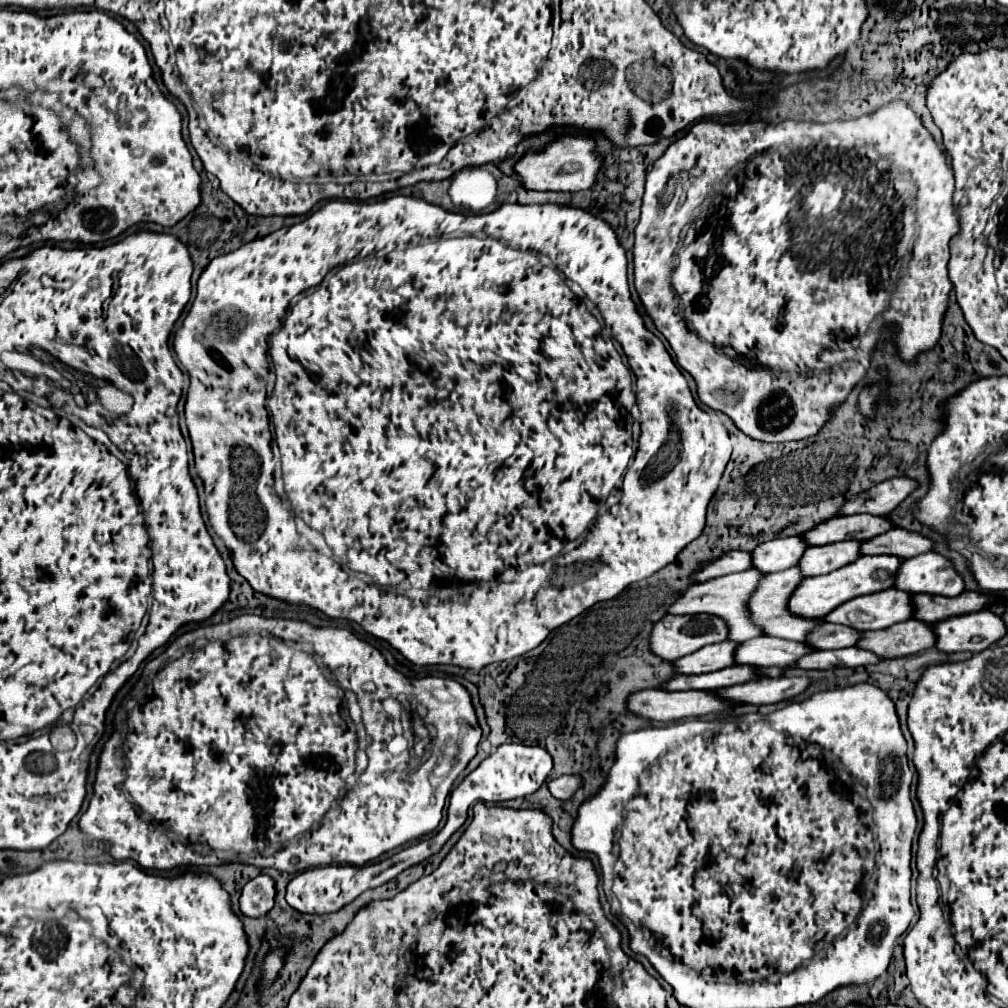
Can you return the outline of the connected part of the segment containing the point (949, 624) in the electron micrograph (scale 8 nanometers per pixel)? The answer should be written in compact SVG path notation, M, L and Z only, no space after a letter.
M978 610L978 612L962 614L956 618L946 618L934 624L934 636L938 634L936 648L942 652L982 652L994 646L1004 636L1004 632L1006 632L1004 622L990 610Z

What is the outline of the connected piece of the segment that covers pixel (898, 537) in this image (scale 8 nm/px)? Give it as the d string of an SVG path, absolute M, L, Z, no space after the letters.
M892 528L880 536L874 536L866 542L860 544L860 554L862 556L880 556L880 554L890 554L898 558L912 558L918 554L924 554L932 548L932 542L928 538L922 538L920 534L902 530L902 528Z

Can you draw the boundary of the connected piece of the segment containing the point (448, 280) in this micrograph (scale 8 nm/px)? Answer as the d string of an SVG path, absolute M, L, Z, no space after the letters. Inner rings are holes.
M392 196L392 198L386 198L386 200L378 200L378 202L352 202L352 200L330 200L330 202L326 202L326 204L324 204L324 206L320 206L320 208L318 208L318 210L314 210L314 212L312 212L312 214L310 214L310 216L308 216L308 218L306 218L306 220L302 220L302 222L298 222L298 224L294 224L294 226L290 226L290 228L280 228L280 230L278 230L278 232L274 232L274 234L268 234L268 236L266 236L266 238L258 238L258 240L254 240L254 242L250 242L250 244L246 244L246 246L242 246L242 248L240 248L240 250L234 250L234 252L230 252L230 254L224 254L224 256L218 256L218 258L214 258L214 260L212 260L212 262L210 262L210 264L208 264L208 266L206 266L206 270L204 270L204 272L202 272L202 276L200 276L200 280L198 280L198 294L196 294L196 300L194 300L194 304L192 304L192 308L190 308L190 312L188 312L188 316L186 316L186 320L184 320L184 324L182 324L182 328L180 328L180 330L178 330L178 332L176 332L176 336L174 336L174 344L176 344L176 354L178 354L178 358L180 358L180 362L182 362L182 364L184 364L184 368L186 368L186 370L188 370L188 374L190 374L190 390L188 390L188 398L186 398L186 426L188 426L188 432L190 432L190 440L192 440L192 452L194 452L194 466L196 466L196 472L198 472L198 476L200 476L200 478L202 478L202 482L204 482L204 488L206 488L206 508L208 508L208 516L210 516L210 518L208 518L208 520L210 520L210 526L212 526L212 528L214 528L214 532L216 532L216 534L218 534L218 536L220 536L220 538L222 538L222 540L224 540L224 544L226 544L226 546L228 546L228 550L230 550L230 554L232 554L232 562L234 562L234 568L236 568L236 570L238 570L238 574L240 574L240 576L244 576L244 578L246 578L246 580L248 580L248 584L250 584L250 586L252 586L252 588L254 588L254 590L256 590L256 592L260 592L260 594L266 594L266 596L270 596L270 598L278 598L278 600L284 600L284 602L288 602L288 604L306 604L306 606L312 606L312 608L316 608L316 610L320 610L320 612L324 612L324 614L326 614L326 616L328 616L328 618L336 618L336 620L338 620L338 618L344 618L344 620L352 620L352 622L358 622L358 624L360 624L360 626L362 626L362 628L364 628L364 632L368 632L368 634L372 634L372 636L374 636L374 638L380 638L380 640L386 640L386 642L388 642L388 644L390 644L390 646L392 646L392 648L396 648L396 650L398 650L398 652L400 652L400 654L402 654L402 656L404 656L404 658L406 658L406 660L408 660L408 662L412 662L412 664L416 664L416 666L432 666L432 664L452 664L452 666L460 666L460 668L470 668L470 670L480 670L480 668L484 668L484 666L488 666L488 664L492 664L492 662L504 662L504 660L512 660L512 658L518 658L518 656L522 656L522 654L526 654L526 652L530 652L530 650L534 650L534 648L536 648L536 646L538 646L538 644L540 644L540 642L542 642L542 640L544 640L544 638L546 638L546 636L548 636L548 634L550 634L550 632L552 632L552 630L554 630L554 628L558 628L558 626L562 626L562 624L566 624L566 622L570 622L570 620L572 620L572 618L576 618L576 616L578 616L578 614L580 614L580 612L584 612L584 610L586 610L586 608L590 608L590 606L594 606L594 604L596 604L596 602L604 602L604 600L612 600L612 598L614 598L614 596L618 596L618 594L620 594L620 592L622 592L622 590L624 590L624 588L626 588L626 586L630 586L630 584L634 584L634 582L638 582L638 580L644 580L644 578L648 578L648 576L652 576L652 574L654 574L654 572L658 572L658 570L660 570L660 568L664 568L664 566L666 566L666 564L670 564L670 562L674 562L674 558L676 558L676 556L678 556L678 552L680 552L680 550L682 550L682 548L686 548L686 546L688 546L688 544L690 544L690 542L692 542L692 540L694 540L694 538L698 538L698 536L700 536L700 534L702 534L702 530L704 530L704 520L706 520L706 506L708 506L708 502L710 502L710 498L712 498L712 496L714 496L714 492L716 492L716 488L718 488L718 482L720 482L720 478L722 478L722 472L724 472L724 468L726 468L726 464L728 464L728 460L730 460L730 452L732 452L732 444L730 444L730 438L728 438L728 432L726 432L726 428L724 428L724 426L722 426L722 422L720 422L720 418L718 418L718 416L716 416L716 414L714 414L714 412L706 412L706 410L700 410L700 408L698 408L698 406L696 406L696 402L694 402L694 396L692 396L692 392L690 392L690 388L688 388L688 382L686 382L686 378L684 378L684 376L682 376L682 372L680 372L680 370L678 370L678 366L676 366L676 364L674 364L674 360L672 360L672 356L670 356L670 354L668 354L668 350L666 350L666 348L664 348L664 344L662 344L662 340L660 340L660 338L658 338L658 336L654 336L654 334L652 334L652 332L650 332L650 330L648 330L648 328L646 328L646 326L645 326L645 325L644 325L644 320L642 320L642 316L640 316L640 314L638 314L638 310L636 310L636 304L634 304L634 302L632 302L632 298L630 298L630 290L628 290L628 280L626 280L626 250L624 250L624 248L622 248L622 246L620 246L620 242L618 242L618 238L616 238L616 234L614 234L614 230L612 230L612 228L610 228L610 226L608 226L608 224L606 224L606 222L604 222L604 220L600 220L600 218L596 218L596 216L592 216L592 214L588 214L588 212L584 212L584 210L580 210L580 208L572 208L572 206L563 206L563 205L557 205L557 204L550 204L550 203L548 203L548 204L528 204L528 206L520 206L520 204L504 204L504 206L500 206L500 208L498 208L498 210L494 210L494 212L490 212L490 214L480 214L480 216L467 216L467 215L463 215L463 214L460 214L460 213L456 213L456 214L454 214L454 212L446 212L446 210L444 210L444 208L440 208L440 206L434 206L434 204L428 204L428 202L424 202L424 200L418 200L418 198L408 198L408 196ZM314 284L320 284L320 286L318 286L318 288L316 288L316 290L314 290L314 292L310 292L310 294L306 294L306 296L304 296L304 298L300 298L300 300L298 300L298 302L296 302L296 304L294 304L294 306L292 306L292 308L290 308L290 310L288 310L288 314L286 314L286 308L288 308L288 304L290 304L290 300L292 300L292 298L294 298L294 296L298 296L298 294L300 294L300 292L304 292L304 290L306 290L306 288L314 288ZM220 312L228 312L228 330L226 330L226 328L224 328L224 314L220 314ZM604 322L606 322L606 326L608 326L608 328L610 328L610 332L612 332L612 336L614 336L614 338L616 338L616 340L618 340L618 342L620 342L620 344L621 344L621 346L622 346L622 348L619 348L619 349L618 349L618 350L616 350L616 348L614 348L614 344L613 344L613 342L612 342L612 340L611 340L611 338L610 338L610 337L608 337L608 336L606 336L606 335L607 335L607 334L608 334L608 333L607 333L607 329L606 329L606 327L605 327L605 323L604 323ZM266 336L270 336L270 350L268 350L268 354L270 354L270 360L272 360L272 364L274 364L274 368L276 368L276 386L274 386L274 394L272 394L272 398L270 398L270 410L272 410L272 418L274 418L274 426L276 426L276 442L278 442L278 448L280 448L280 460L282 460L282 471L281 471L281 466L280 466L280 462L279 462L279 459L278 459L278 458L277 458L277 457L275 457L275 455L274 455L274 454L273 454L273 451L272 451L272 440L273 440L273 437L272 437L272 434L271 434L271 433L270 433L270 431L269 431L269 423L270 423L270 420L269 420L269 412L268 412L268 411L267 411L267 407L266 407L266 404L267 404L267 400L266 400L266 378L268 378L268 376L266 376ZM627 358L628 358L628 366L630 366L630 370L632 370L632 372L634 372L634 374L636 374L636 385L632 385L632 376L630 376L630 370L628 370L628 368L626 368L626 366L624 366L624 363L625 363L625 364L627 364ZM574 390L576 390L576 392L578 392L578 400L574 400L574 404L572 404L572 396L574 396ZM554 410L558 410L558 418L550 418L550 416L552 416L552 412L554 412ZM633 415L637 415L637 416L636 416L636 418L640 418L640 420L638 420L638 422L640 422L640 438L638 438L638 448L636 448L636 452L634 452L634 450L632 450L632 416L633 416ZM620 476L624 476L624 486L622 486L622 488L621 488L621 495L622 495L622 496L621 496L621 498L620 498L620 501L619 501L619 502L618 502L618 504L615 504L615 505L614 505L614 506L612 506L612 508L608 508L608 510L606 510L606 514L602 514L602 516L598 516L598 520L596 520L596 522L594 522L594 526L592 526L592 528L590 528L590 530L588 530L588 536L586 536L586 540L584 540L584 542L582 542L582 544L580 544L580 546L578 546L578 548L576 548L576 550L572 550L572 552L568 552L568 554L566 554L566 556L564 556L564 560L560 560L560 558L558 558L558 560L552 560L552 558L554 558L554 556L558 556L558 554L560 554L560 552L562 552L562 548L564 548L564 544L566 544L566 542L570 542L570 540L576 540L576 538L578 538L578 536L580 536L580 534L582 534L582 528L588 528L588 526L590 526L590 524L592 524L592 520L594 520L594 518L596 518L596 514L598 514L598 508L600 508L600 504L602 504L602 502L604 502L604 500L606 500L606 496L608 496L608 494L610 494L610 492L612 492L612 488L614 488L614 486L616 486L616 482L618 482L618 480L620 480ZM530 572L532 572L532 578L530 578L530 580L518 580L518 576L528 576L528 574L530 574Z

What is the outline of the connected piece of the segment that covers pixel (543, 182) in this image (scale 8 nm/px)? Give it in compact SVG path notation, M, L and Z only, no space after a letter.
M564 134L552 140L542 152L526 150L514 164L514 172L526 190L540 192L580 192L590 190L596 184L596 176L602 168L602 156L598 154L598 142L588 134Z

